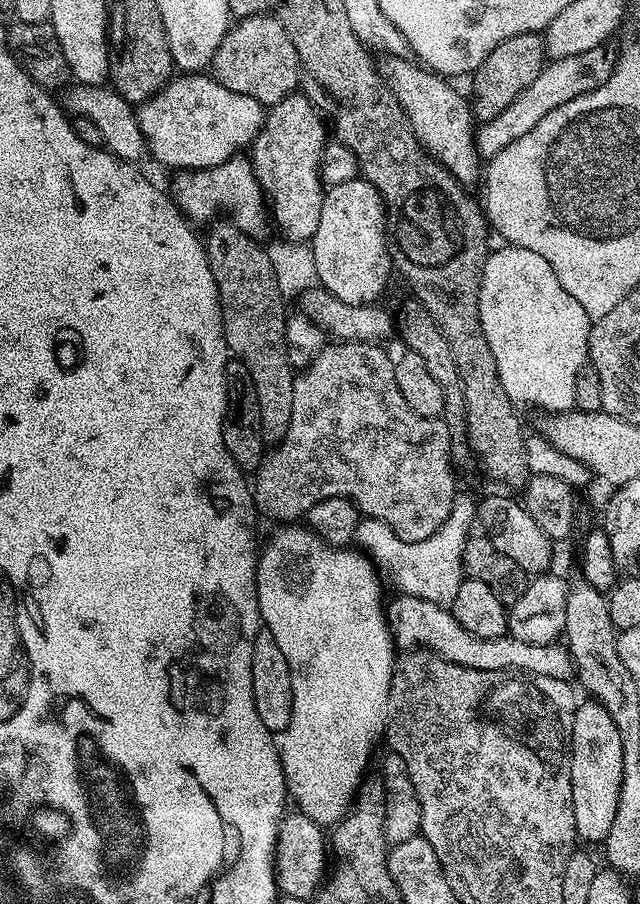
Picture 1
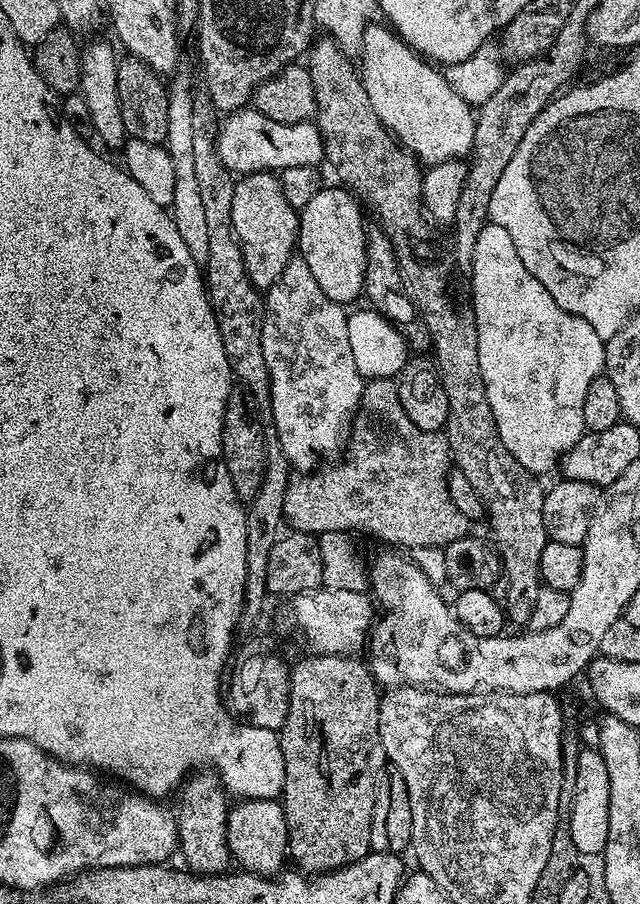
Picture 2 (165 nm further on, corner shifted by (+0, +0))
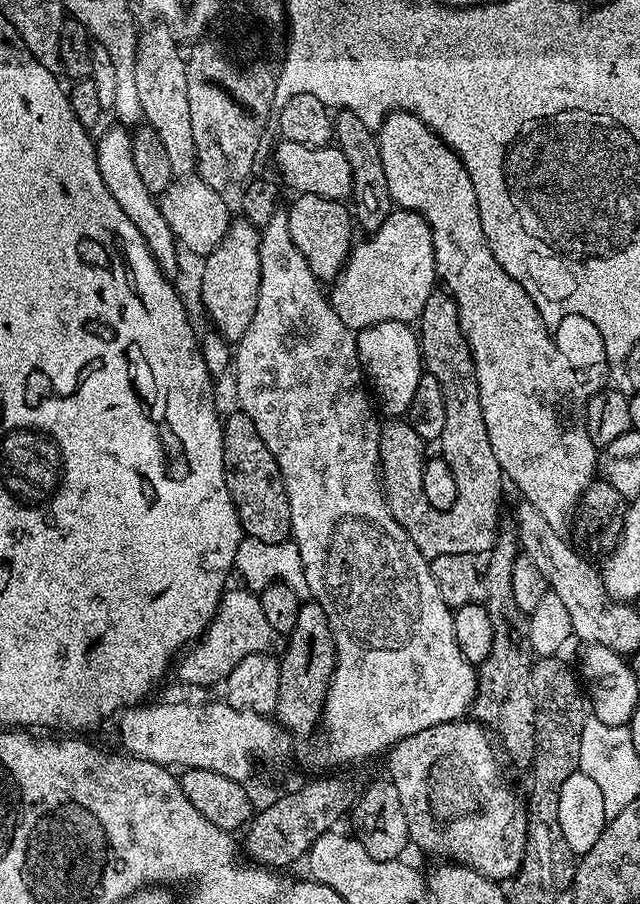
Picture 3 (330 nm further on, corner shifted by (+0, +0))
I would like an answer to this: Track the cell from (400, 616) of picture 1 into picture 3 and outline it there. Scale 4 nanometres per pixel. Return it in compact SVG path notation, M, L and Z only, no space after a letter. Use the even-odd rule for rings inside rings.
M239 587L233 592L232 589L225 591L208 629L179 657L174 676L176 672L182 683L197 684L200 688L208 688L216 683L219 685L228 679L230 670L234 670L242 658L250 654L272 654L277 651L282 636L270 626L259 595L247 587Z

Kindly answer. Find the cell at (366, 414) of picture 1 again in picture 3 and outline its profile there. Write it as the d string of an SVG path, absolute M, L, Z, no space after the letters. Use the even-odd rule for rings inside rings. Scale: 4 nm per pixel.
M437 290L430 294L430 298L426 298L426 306L418 321L418 335L423 371L433 375L442 390L446 426L438 441L439 455L454 474L458 498L454 498L454 506L450 506L448 512L434 510L434 506L426 502L426 493L422 490L426 442L404 418L389 419L388 424L385 423L380 429L380 478L384 485L384 497L390 514L396 519L398 526L406 530L414 546L423 549L426 544L424 540L432 536L432 528L441 524L444 533L440 540L444 546L452 545L462 554L479 557L492 551L501 531L500 499L504 496L506 477L498 458L494 458L490 434L486 434L472 348L460 325L456 301L447 291Z

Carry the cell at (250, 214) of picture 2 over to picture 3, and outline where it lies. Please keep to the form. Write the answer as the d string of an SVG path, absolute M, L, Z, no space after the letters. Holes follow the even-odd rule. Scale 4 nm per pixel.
M233 219L228 225L222 242L203 257L204 273L200 276L200 300L212 319L211 327L220 332L225 340L238 342L254 318L258 306L258 288L262 278L260 265L261 229L250 220Z

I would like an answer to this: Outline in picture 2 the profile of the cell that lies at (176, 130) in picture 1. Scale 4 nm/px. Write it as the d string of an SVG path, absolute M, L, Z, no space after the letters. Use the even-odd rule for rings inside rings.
M245 106L237 112L227 113L219 121L216 130L216 149L222 162L233 174L250 172L274 172L290 166L316 166L324 160L324 143L322 134L315 123L274 122L274 118L266 118L255 106Z

